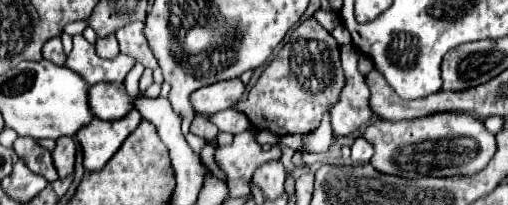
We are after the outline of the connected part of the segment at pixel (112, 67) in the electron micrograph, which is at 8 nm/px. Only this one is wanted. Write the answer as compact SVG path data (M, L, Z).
M81 34L73 36L73 50L65 62L67 68L75 70L85 82L123 82L125 74L135 66L135 60L125 54L103 60L95 54L95 46L89 44Z

